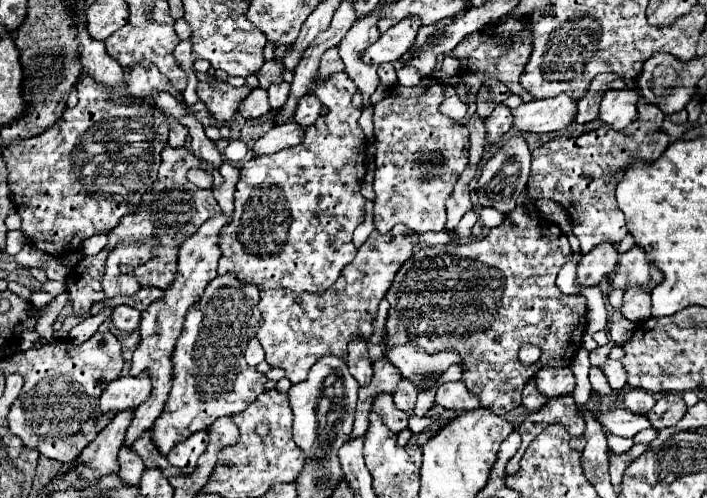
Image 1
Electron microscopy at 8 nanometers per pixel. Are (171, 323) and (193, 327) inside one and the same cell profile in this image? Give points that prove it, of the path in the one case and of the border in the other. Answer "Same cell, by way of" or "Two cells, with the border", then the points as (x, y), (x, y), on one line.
Two cells, with the border (172, 379), (171, 358), (182, 332), (185, 316), (193, 306), (199, 304), (200, 299), (204, 296), (204, 291), (207, 290), (208, 285), (216, 278)

